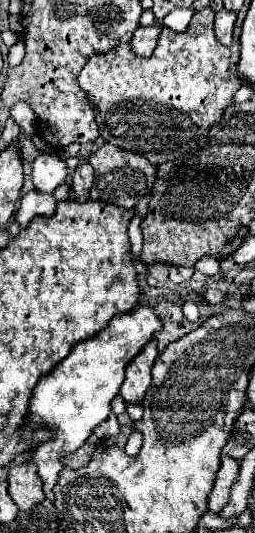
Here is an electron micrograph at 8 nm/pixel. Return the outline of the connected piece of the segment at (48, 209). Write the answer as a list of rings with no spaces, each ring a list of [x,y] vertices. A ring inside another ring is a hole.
[[[30,190],[28,194],[22,196],[20,200],[20,208],[16,212],[16,220],[22,228],[28,226],[28,222],[36,216],[52,216],[56,210],[56,196],[54,194],[42,194],[38,190]]]

